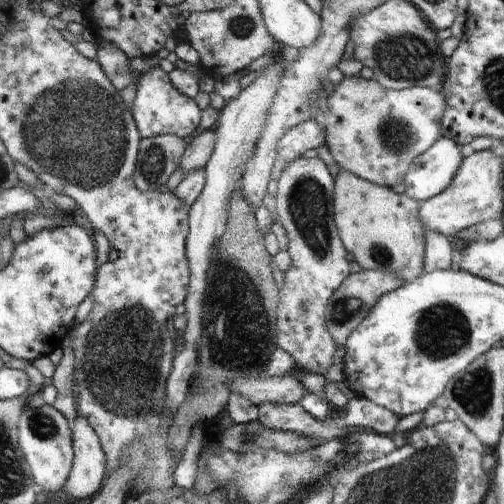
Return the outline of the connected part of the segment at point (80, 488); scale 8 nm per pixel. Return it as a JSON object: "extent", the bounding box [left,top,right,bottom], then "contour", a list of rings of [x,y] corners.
{"extent":[64,414,106,500],"contour":[[[78,414],[72,423],[75,459],[64,491],[76,500],[86,500],[94,496],[106,481],[106,457],[98,435],[84,416]]]}

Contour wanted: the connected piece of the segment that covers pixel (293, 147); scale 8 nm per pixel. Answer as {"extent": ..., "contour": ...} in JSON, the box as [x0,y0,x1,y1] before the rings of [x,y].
{"extent":[277,119,325,160],"contour":[[[312,119],[287,128],[277,144],[277,158],[294,160],[303,156],[306,150],[318,148],[325,143],[318,121]]]}

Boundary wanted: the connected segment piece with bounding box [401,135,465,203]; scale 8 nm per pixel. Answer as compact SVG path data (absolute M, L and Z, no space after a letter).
M442 135L405 174L401 184L419 203L440 194L453 181L464 160L463 145Z

